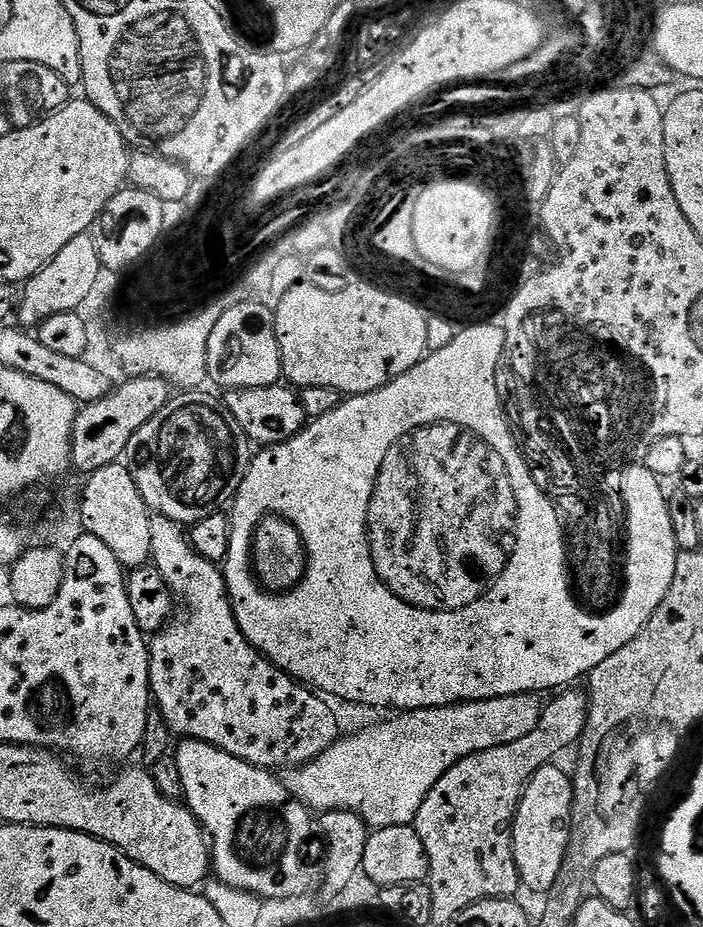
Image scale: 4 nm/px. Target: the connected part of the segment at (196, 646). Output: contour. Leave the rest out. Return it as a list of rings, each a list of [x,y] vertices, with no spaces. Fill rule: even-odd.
[[[153,514],[150,518],[150,554],[151,563],[162,574],[178,605],[174,619],[155,633],[148,645],[148,685],[152,687],[155,707],[160,707],[169,730],[177,732],[180,738],[210,742],[210,746],[218,746],[218,750],[226,750],[226,754],[234,754],[234,758],[242,758],[242,762],[269,770],[299,768],[335,744],[342,729],[328,705],[331,703],[280,668],[275,668],[253,648],[234,618],[221,565],[202,558],[202,554],[194,550],[185,525]]]

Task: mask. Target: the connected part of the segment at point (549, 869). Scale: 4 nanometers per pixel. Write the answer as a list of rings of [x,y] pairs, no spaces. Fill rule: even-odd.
[[[549,762],[537,770],[534,778],[530,778],[511,823],[512,853],[518,866],[521,885],[540,894],[548,893],[550,886],[554,886],[554,878],[558,878],[563,859],[566,858],[572,830],[572,777],[558,765]]]

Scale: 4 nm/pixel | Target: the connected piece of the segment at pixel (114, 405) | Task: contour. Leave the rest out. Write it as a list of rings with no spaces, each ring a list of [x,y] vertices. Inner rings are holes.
[[[135,376],[124,380],[125,384],[113,387],[106,398],[83,405],[76,413],[72,431],[72,468],[91,474],[102,466],[117,463],[127,450],[130,438],[158,414],[170,402],[170,385],[157,376]]]

